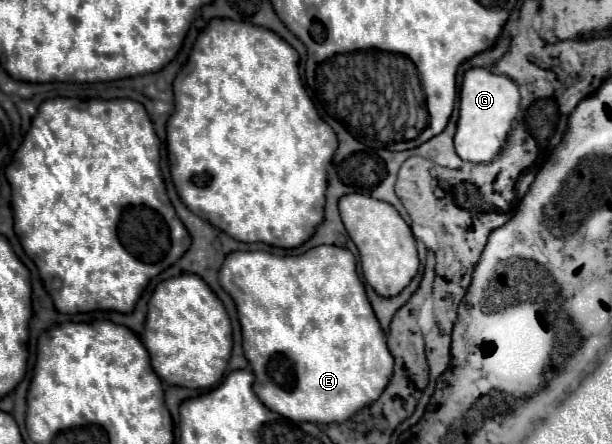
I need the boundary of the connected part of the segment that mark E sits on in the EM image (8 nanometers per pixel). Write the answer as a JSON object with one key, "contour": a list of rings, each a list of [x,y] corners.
{"contour":[[[318,245],[302,255],[284,257],[266,251],[234,251],[226,255],[218,279],[238,303],[242,347],[256,377],[254,393],[268,409],[292,421],[342,423],[380,397],[392,377],[394,359],[348,249]]]}

